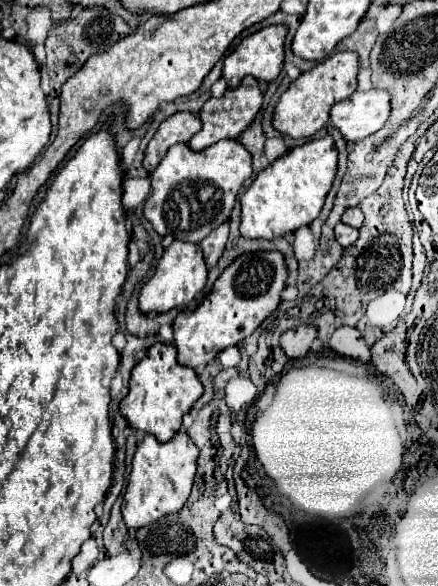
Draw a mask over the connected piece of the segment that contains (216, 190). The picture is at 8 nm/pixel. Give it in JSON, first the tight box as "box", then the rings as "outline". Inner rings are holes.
{"box":[144,140,252,242],"outline":[[[220,140],[200,152],[192,150],[188,144],[174,144],[164,160],[158,164],[158,168],[150,174],[152,178],[152,194],[144,204],[144,216],[152,222],[154,230],[160,236],[172,236],[176,240],[184,242],[200,242],[204,236],[208,236],[214,228],[218,228],[222,222],[228,220],[232,206],[236,202],[236,196],[244,184],[246,178],[252,174],[252,156],[248,156],[248,150],[238,140]]]}

